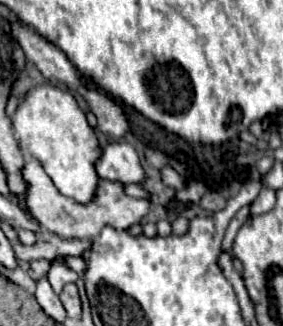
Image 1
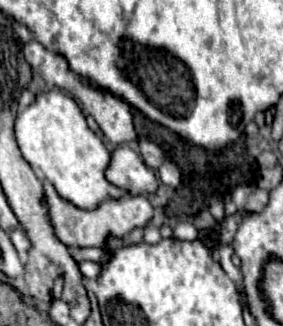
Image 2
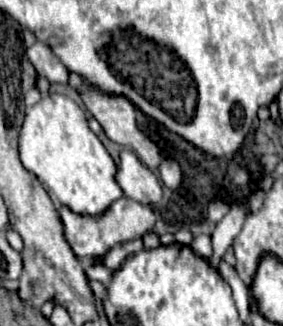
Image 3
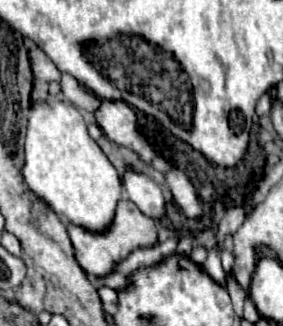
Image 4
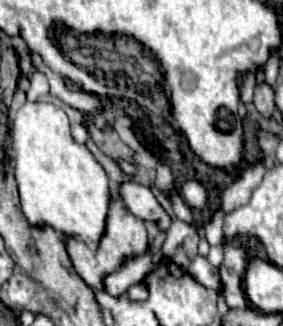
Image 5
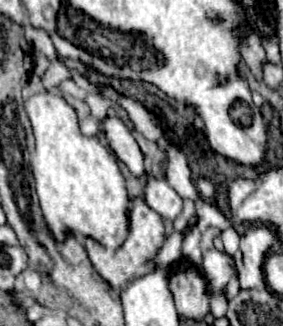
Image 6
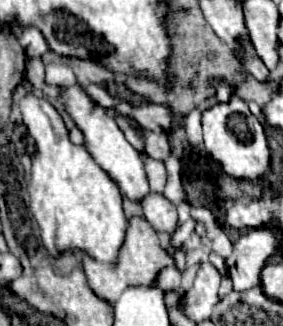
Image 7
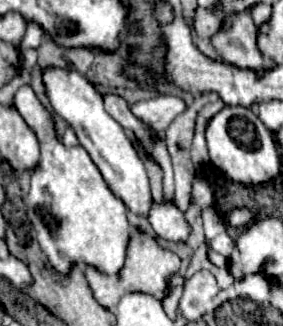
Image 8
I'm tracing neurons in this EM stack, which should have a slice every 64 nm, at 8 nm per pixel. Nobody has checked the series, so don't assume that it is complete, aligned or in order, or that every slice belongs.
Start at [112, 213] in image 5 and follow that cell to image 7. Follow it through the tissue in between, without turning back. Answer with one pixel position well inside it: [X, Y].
[141, 258]

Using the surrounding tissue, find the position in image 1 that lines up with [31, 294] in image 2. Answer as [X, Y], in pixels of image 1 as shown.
[26, 292]

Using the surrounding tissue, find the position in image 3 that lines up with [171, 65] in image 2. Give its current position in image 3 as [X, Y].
[174, 66]

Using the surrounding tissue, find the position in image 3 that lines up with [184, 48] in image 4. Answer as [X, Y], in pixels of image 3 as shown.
[186, 44]

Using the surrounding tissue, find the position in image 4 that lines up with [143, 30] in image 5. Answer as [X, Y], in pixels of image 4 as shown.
[157, 33]

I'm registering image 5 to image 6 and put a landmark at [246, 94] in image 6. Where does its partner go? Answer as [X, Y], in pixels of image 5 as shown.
[232, 104]

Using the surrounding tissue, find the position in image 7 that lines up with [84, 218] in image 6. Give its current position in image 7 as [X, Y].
[77, 224]

